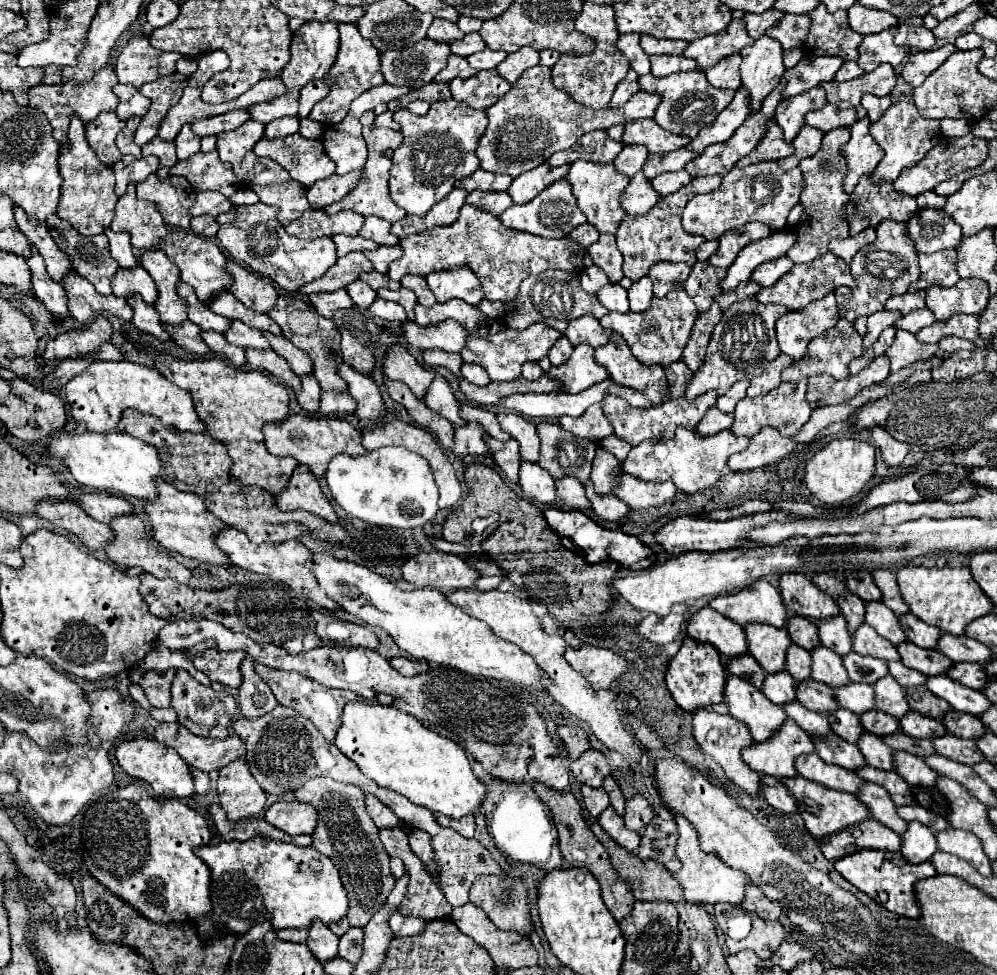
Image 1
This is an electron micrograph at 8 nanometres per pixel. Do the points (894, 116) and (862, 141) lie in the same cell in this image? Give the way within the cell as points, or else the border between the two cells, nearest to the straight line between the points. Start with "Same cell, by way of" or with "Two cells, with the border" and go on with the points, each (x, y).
Two cells, with the border (871, 123), (869, 127), (870, 134), (874, 138), (875, 143), (883, 150), (883, 158), (879, 161), (871, 177)

